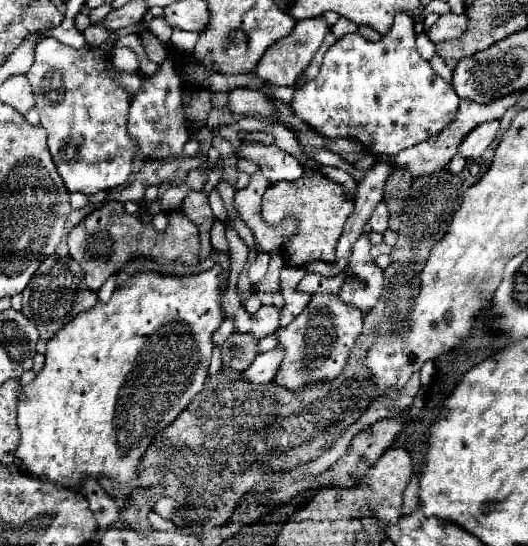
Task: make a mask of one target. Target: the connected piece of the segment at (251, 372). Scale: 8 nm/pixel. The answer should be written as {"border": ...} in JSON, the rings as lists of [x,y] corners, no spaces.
{"border":[[[276,346],[274,350],[270,352],[264,352],[264,354],[258,354],[254,358],[254,364],[250,364],[246,370],[244,370],[244,376],[246,380],[254,380],[254,382],[268,382],[268,380],[274,380],[274,372],[278,368],[278,364],[282,364],[282,356],[284,356],[284,348],[282,346]]]}

